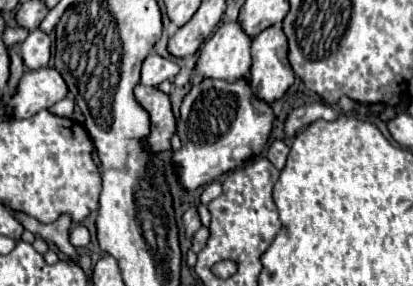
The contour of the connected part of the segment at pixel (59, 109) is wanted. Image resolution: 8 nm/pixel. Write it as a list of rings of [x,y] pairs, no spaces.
[[[66,97],[66,99],[58,101],[56,105],[52,105],[50,111],[52,111],[54,115],[58,115],[58,117],[72,117],[72,113],[74,113],[74,101]]]

